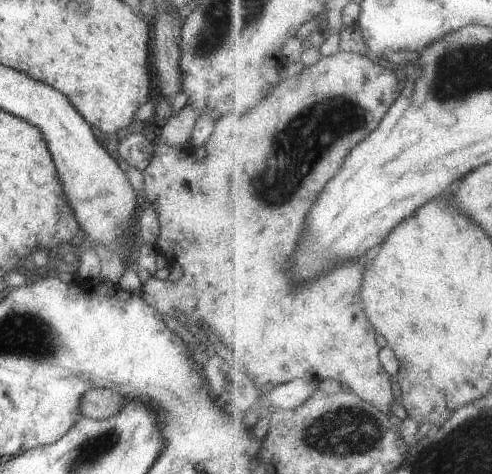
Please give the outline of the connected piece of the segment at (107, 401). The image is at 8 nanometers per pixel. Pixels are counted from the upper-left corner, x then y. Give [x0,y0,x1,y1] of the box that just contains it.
[80,387,126,420]

